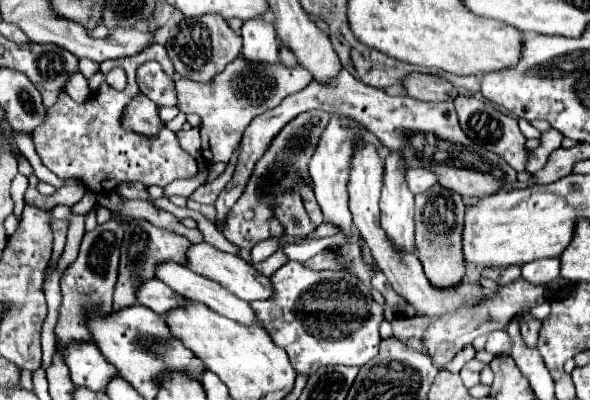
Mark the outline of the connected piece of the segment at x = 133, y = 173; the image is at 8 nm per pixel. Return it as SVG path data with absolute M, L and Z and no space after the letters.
M155 43L153 47L149 47L147 51L139 53L137 57L127 57L127 59L107 60L103 63L103 69L109 71L113 67L121 67L127 73L127 87L123 91L117 91L113 87L109 87L107 83L101 83L99 91L95 93L95 97L83 101L83 103L75 103L71 101L71 97L67 93L59 93L57 103L53 107L47 109L45 121L39 125L39 157L43 161L45 167L49 167L59 179L79 179L86 189L93 193L111 193L117 189L117 185L121 183L131 183L131 181L139 181L145 187L149 185L159 185L165 187L175 179L187 179L197 175L197 163L193 161L193 157L189 153L185 153L179 143L177 143L177 135L173 131L169 131L167 127L163 127L155 137L143 137L139 133L127 133L121 127L121 113L125 109L125 105L139 93L147 95L153 103L157 103L157 107L175 107L177 105L177 93L175 93L175 81L163 73L161 65L155 63L153 51L165 51L163 45Z

